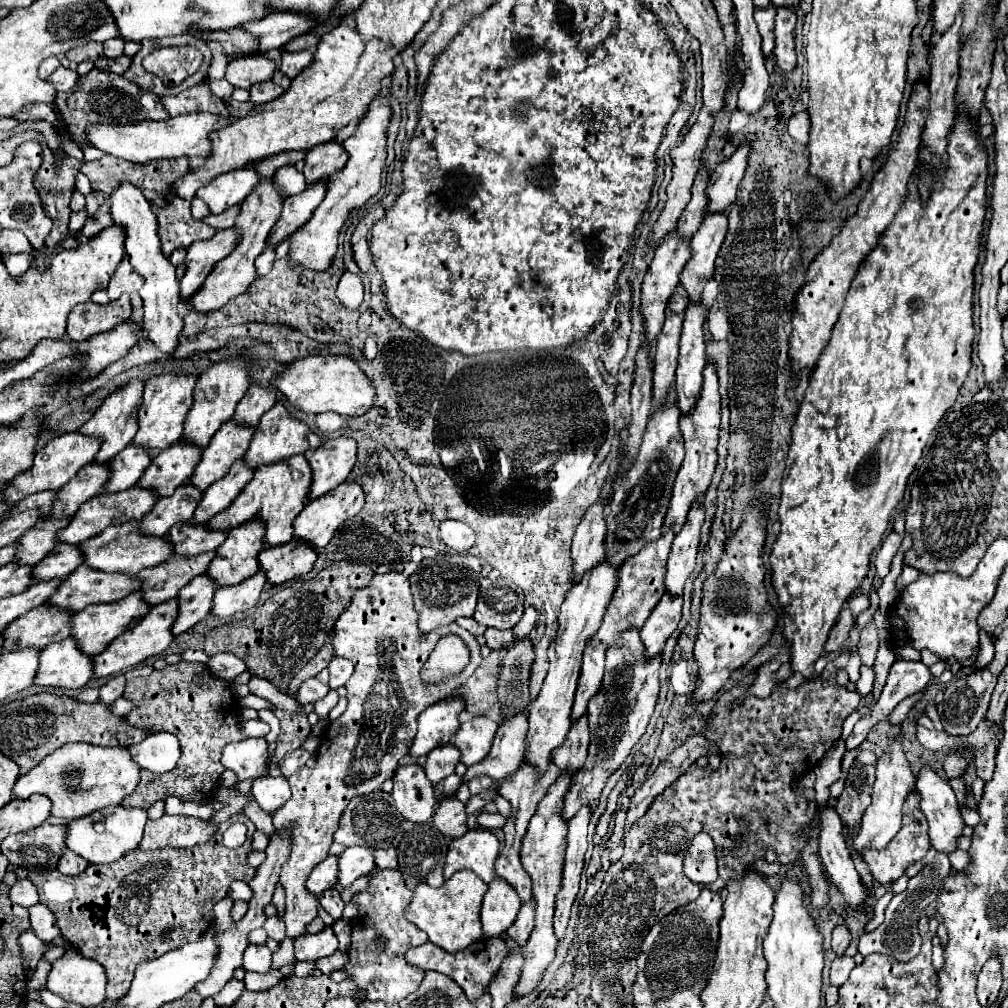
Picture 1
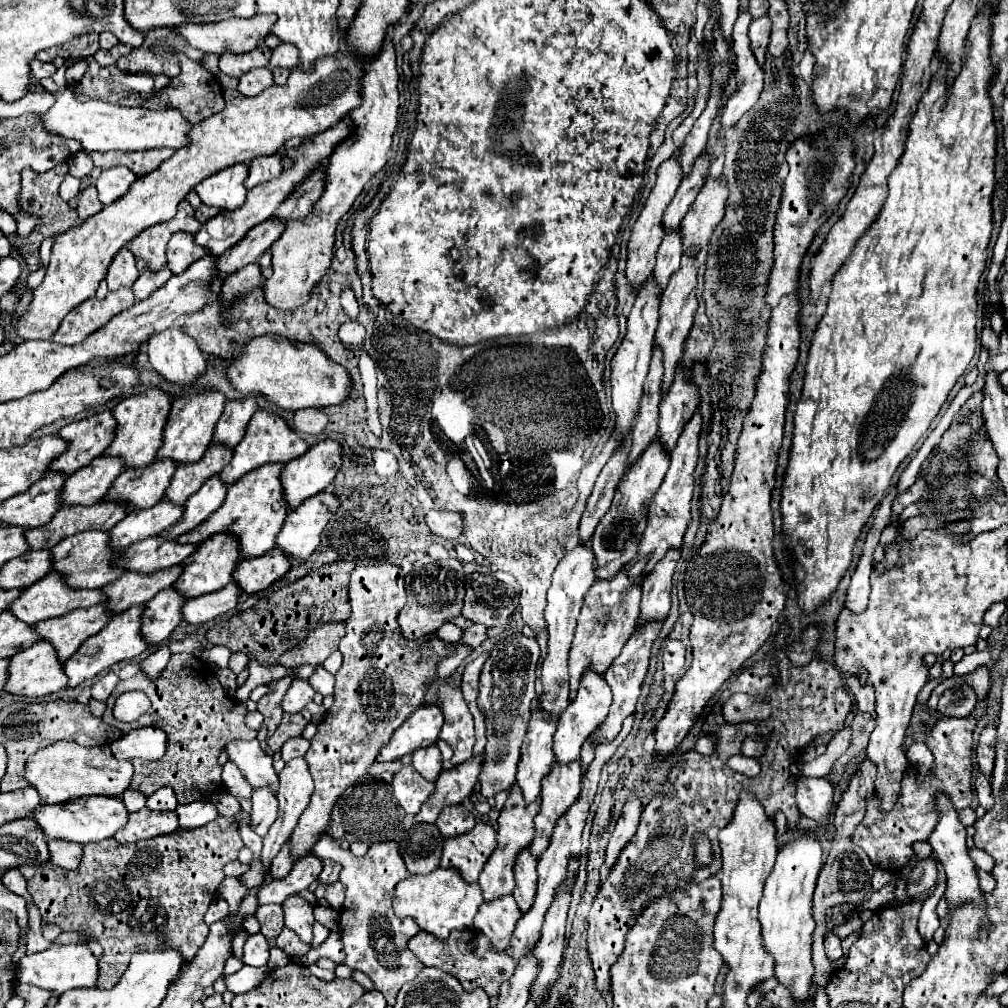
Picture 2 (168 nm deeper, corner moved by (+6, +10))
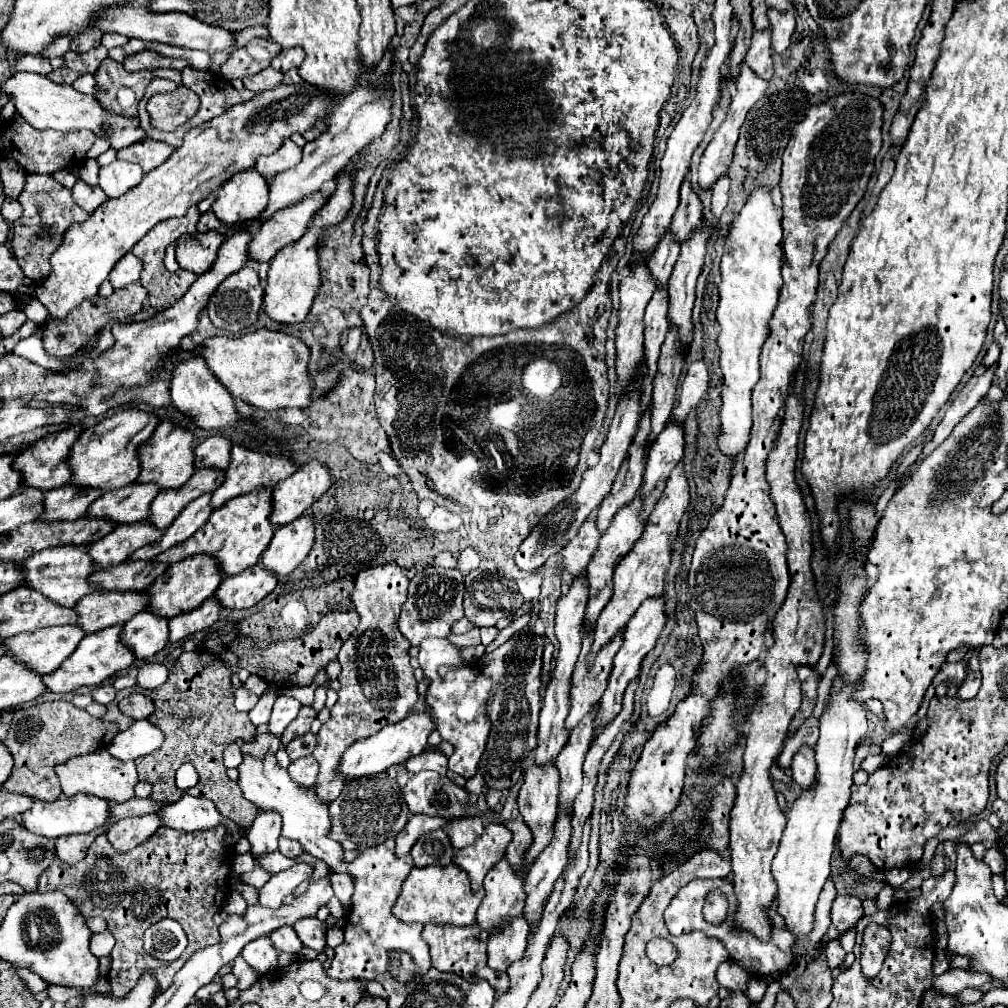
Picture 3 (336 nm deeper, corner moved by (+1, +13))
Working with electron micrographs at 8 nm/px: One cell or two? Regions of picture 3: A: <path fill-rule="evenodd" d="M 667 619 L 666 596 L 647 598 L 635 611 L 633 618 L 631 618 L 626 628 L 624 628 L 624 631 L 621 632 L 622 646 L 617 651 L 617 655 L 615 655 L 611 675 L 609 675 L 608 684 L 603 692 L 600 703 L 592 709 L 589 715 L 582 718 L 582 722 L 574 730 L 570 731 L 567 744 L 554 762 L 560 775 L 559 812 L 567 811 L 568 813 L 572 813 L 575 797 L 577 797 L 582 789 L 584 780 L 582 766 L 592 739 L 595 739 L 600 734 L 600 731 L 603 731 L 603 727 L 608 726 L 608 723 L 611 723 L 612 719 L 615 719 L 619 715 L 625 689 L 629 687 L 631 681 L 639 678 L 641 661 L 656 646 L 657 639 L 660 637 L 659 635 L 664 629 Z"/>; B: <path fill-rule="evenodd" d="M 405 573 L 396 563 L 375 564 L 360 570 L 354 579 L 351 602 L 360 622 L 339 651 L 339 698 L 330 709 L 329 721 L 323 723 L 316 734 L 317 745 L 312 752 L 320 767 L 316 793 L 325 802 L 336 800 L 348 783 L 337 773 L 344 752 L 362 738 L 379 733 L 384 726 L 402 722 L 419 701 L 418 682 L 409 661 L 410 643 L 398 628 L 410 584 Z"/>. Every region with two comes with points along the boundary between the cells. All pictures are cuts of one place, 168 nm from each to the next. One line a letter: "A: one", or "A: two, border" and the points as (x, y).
A: two, border (597, 706), (597, 714), (593, 719), (592, 738)
B: one

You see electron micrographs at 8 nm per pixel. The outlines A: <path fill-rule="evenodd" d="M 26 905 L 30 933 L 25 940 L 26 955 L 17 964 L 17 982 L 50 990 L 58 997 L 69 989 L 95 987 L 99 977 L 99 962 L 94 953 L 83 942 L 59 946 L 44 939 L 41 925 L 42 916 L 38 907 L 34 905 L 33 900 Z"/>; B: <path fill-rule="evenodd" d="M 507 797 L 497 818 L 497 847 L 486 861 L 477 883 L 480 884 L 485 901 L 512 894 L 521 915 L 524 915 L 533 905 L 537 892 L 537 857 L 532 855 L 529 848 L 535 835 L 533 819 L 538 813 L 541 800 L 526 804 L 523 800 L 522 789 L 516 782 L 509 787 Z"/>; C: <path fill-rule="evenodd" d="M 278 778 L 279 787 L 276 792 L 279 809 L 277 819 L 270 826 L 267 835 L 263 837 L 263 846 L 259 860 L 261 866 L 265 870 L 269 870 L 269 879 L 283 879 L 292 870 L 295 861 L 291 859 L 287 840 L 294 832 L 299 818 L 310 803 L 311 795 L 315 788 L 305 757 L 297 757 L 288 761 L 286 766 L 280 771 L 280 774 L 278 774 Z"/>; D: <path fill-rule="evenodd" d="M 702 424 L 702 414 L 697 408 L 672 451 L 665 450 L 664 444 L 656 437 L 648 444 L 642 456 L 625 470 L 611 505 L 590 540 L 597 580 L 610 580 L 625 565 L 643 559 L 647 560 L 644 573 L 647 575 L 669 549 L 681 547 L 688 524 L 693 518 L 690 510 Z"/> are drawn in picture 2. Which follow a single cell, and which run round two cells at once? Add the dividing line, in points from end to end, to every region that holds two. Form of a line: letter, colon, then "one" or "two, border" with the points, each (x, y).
A: two, border (52, 943), (44, 950), (26, 955)
B: two, border (528, 849), (524, 848), (515, 858), (513, 867), (515, 885), (512, 893)
C: two, border (286, 841), (271, 860), (269, 870)
D: two, border (671, 451), (668, 467), (646, 510), (646, 525), (638, 542), (637, 553), (625, 564)

